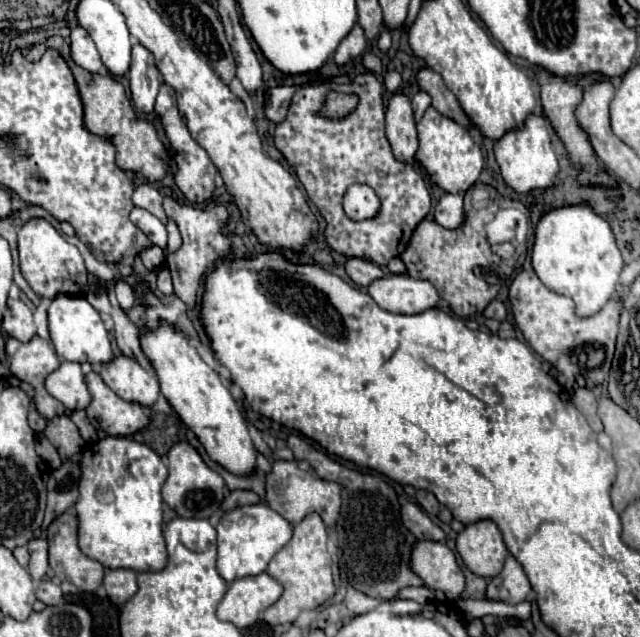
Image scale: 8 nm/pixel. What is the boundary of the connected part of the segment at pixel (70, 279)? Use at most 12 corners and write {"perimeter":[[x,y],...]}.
{"perimeter":[[46,219],[18,231],[20,269],[40,297],[84,295],[80,251]]}

